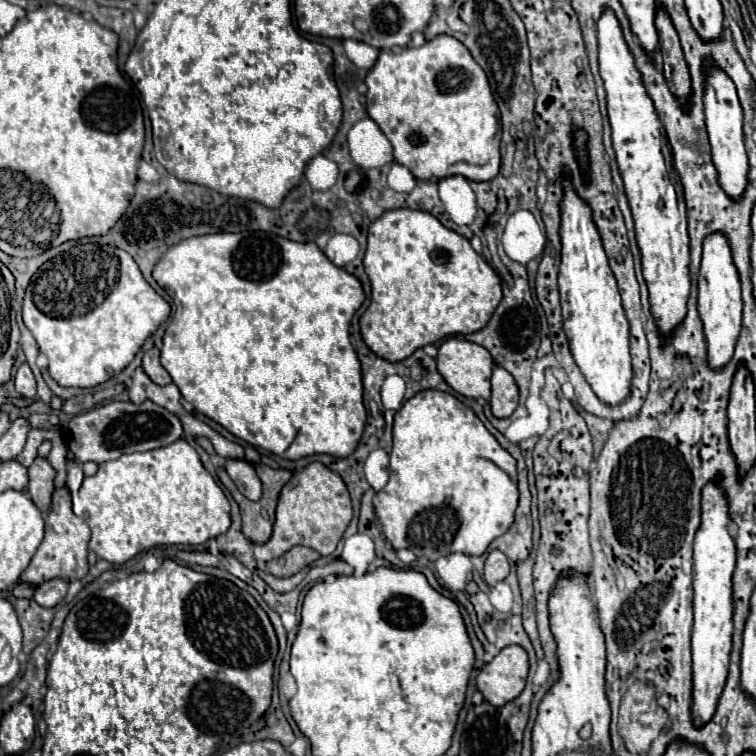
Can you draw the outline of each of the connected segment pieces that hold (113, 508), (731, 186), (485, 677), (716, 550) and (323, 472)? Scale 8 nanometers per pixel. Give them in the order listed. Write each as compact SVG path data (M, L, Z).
M178 439L174 441L172 445L168 447L160 447L160 449L154 449L154 451L146 451L146 453L132 453L132 455L122 455L118 457L116 461L106 461L102 465L98 465L98 473L92 475L92 477L86 477L82 487L79 489L79 497L81 501L73 502L72 510L74 514L85 517L86 523L90 525L92 529L92 539L90 539L90 549L100 557L100 559L106 559L110 563L124 563L128 559L132 559L134 555L142 553L142 551L148 551L150 547L156 547L156 545L200 545L212 537L218 537L222 535L222 531L228 531L230 529L230 503L224 495L224 491L216 485L214 477L204 469L198 453L194 451L194 447L190 447L184 439Z
M706 63L704 113L706 113L706 127L712 145L712 161L718 171L720 187L726 191L730 199L738 201L742 199L742 193L746 191L746 183L748 183L748 155L744 149L744 135L742 135L742 107L732 79L720 69L712 69L710 63Z
M510 645L482 667L476 685L490 705L502 707L522 693L526 675L528 675L526 651L518 645Z
M708 483L702 489L702 525L694 539L694 629L692 629L692 723L704 727L714 717L728 677L732 649L732 571L734 539L728 535L728 505L722 489Z
M318 461L310 463L306 469L296 473L280 491L272 537L264 545L254 545L254 557L258 563L266 563L274 557L284 555L294 545L306 545L316 549L320 555L330 555L342 539L350 519L350 495L340 475Z

